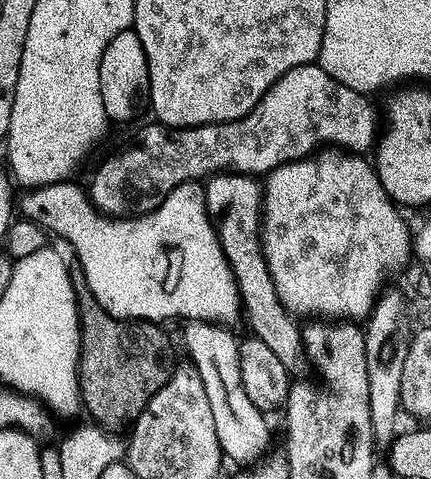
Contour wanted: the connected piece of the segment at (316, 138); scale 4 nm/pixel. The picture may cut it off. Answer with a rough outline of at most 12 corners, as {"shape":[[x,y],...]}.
{"shape":[[290,68],[238,120],[142,127],[92,204],[139,216],[178,184],[367,155],[369,95]]}

